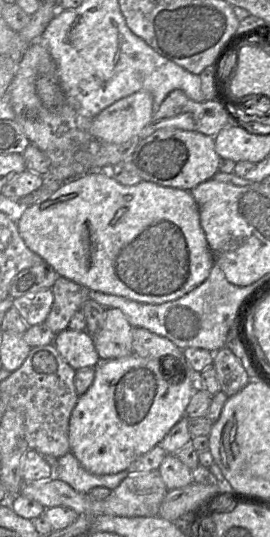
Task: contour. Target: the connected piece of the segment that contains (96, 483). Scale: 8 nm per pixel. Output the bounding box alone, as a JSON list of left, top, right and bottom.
[54,453,130,494]

